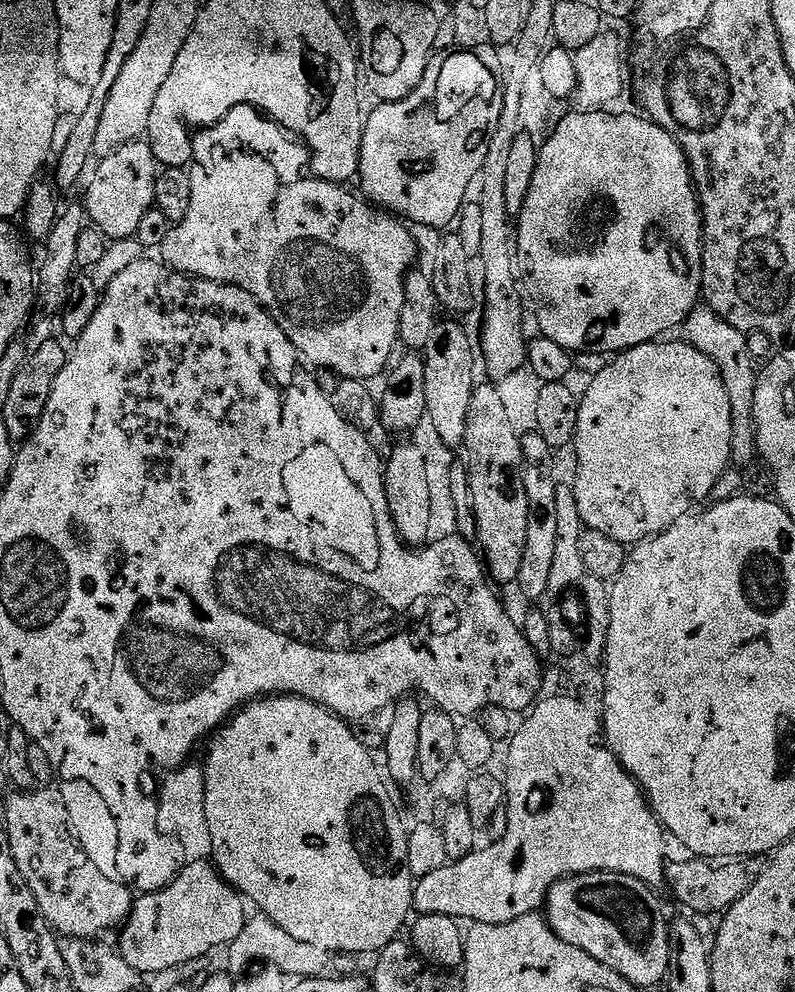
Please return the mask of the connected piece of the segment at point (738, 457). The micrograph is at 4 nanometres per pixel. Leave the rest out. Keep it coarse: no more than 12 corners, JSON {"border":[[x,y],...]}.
{"border":[[707,306],[682,325],[730,394],[732,464],[757,459],[757,365],[747,335]]}

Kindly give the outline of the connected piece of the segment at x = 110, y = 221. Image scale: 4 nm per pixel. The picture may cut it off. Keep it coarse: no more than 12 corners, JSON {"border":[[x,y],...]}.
{"border":[[147,139],[95,165],[82,197],[109,241],[135,237],[156,202]]}

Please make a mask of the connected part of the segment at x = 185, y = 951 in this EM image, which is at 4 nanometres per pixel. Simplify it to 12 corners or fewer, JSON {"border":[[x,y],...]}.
{"border":[[188,868],[136,900],[118,951],[168,972],[231,944],[246,919],[236,889]]}

